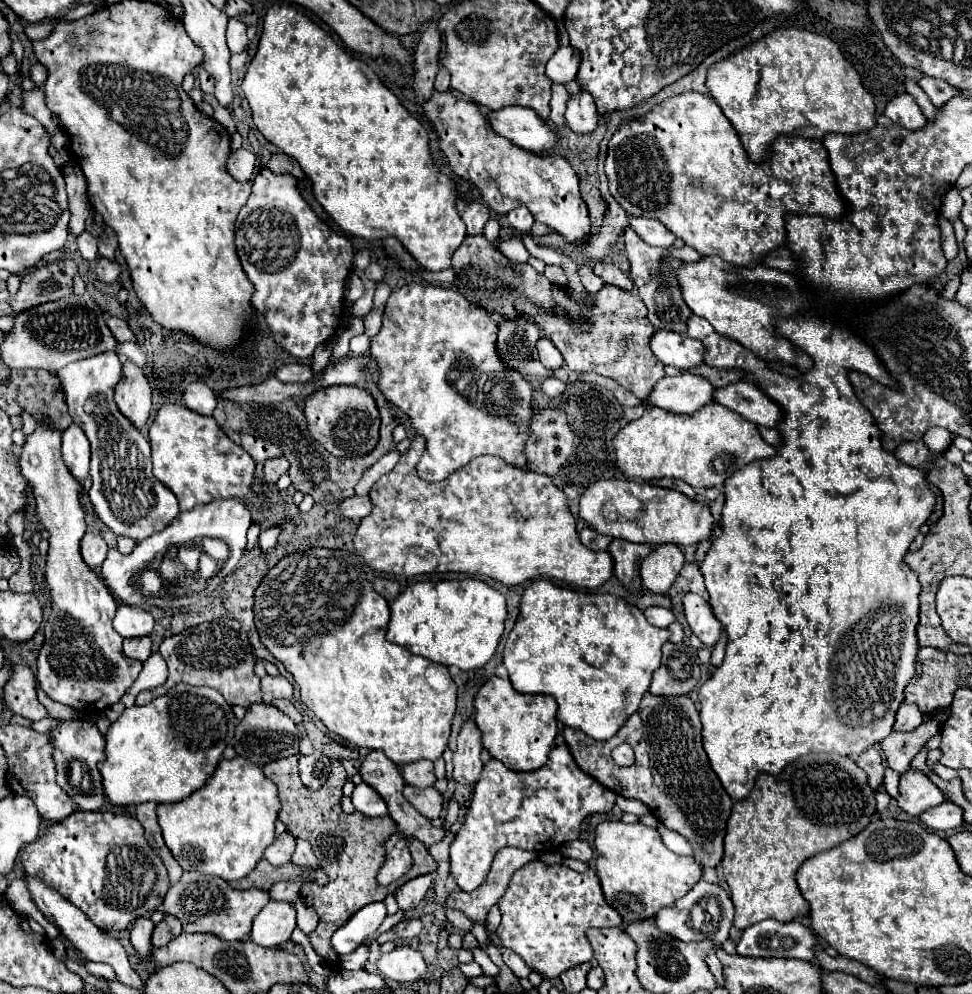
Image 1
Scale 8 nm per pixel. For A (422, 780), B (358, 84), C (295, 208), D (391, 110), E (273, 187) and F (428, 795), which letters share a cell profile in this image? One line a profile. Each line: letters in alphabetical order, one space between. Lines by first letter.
A
B D
C E
F

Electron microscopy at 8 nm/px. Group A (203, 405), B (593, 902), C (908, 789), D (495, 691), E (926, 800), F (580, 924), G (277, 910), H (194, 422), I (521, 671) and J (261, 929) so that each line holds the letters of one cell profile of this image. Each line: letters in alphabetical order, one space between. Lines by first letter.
A
B F
C E
D
G J
H
I

